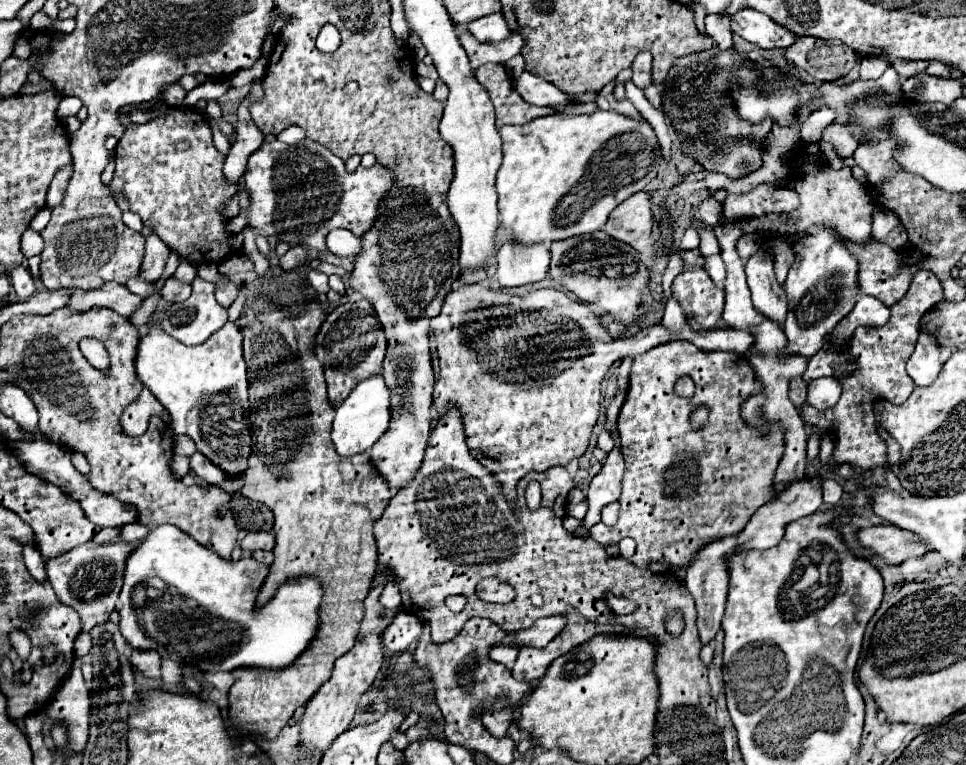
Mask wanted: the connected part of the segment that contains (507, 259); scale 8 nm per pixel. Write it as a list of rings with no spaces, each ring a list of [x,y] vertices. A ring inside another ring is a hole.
[[[513,238],[505,240],[497,252],[497,282],[501,288],[537,284],[549,270],[549,248],[545,244],[519,246]]]

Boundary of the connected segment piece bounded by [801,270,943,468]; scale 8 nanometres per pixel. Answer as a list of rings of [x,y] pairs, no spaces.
[[[919,270],[911,282],[911,288],[903,300],[891,306],[891,318],[883,326],[859,326],[851,340],[847,342],[847,350],[857,362],[857,370],[843,378],[843,394],[841,400],[827,408],[825,412],[819,412],[815,408],[809,408],[809,404],[803,404],[803,418],[813,422],[817,428],[831,428],[835,434],[835,452],[833,458],[839,464],[853,464],[861,468],[875,468],[883,466],[887,462],[887,444],[877,434],[873,424],[873,400],[883,398],[891,404],[903,404],[909,394],[913,392],[915,384],[911,384],[911,378],[905,372],[905,362],[909,360],[915,342],[919,338],[919,322],[921,318],[943,300],[943,288],[935,274],[927,270]]]

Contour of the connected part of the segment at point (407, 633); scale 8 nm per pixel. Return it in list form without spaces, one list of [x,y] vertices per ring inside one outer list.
[[[407,612],[399,614],[399,616],[393,620],[393,624],[383,632],[385,652],[387,652],[387,654],[395,654],[397,650],[407,648],[413,640],[419,638],[421,628],[423,628],[423,626],[421,626],[421,622],[419,622],[415,616],[407,614]]]

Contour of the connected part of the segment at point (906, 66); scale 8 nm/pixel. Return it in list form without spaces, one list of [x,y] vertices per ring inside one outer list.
[[[897,60],[893,62],[893,68],[901,78],[911,78],[915,74],[921,74],[927,68],[927,62],[907,62],[907,60]]]

